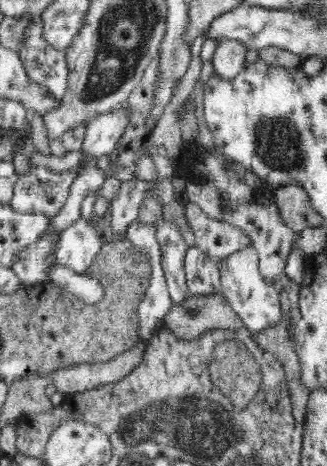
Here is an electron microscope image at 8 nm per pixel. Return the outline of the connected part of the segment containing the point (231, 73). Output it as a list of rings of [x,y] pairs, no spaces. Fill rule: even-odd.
[[[236,42],[220,43],[213,54],[213,71],[220,79],[231,80],[244,68],[249,48]]]

